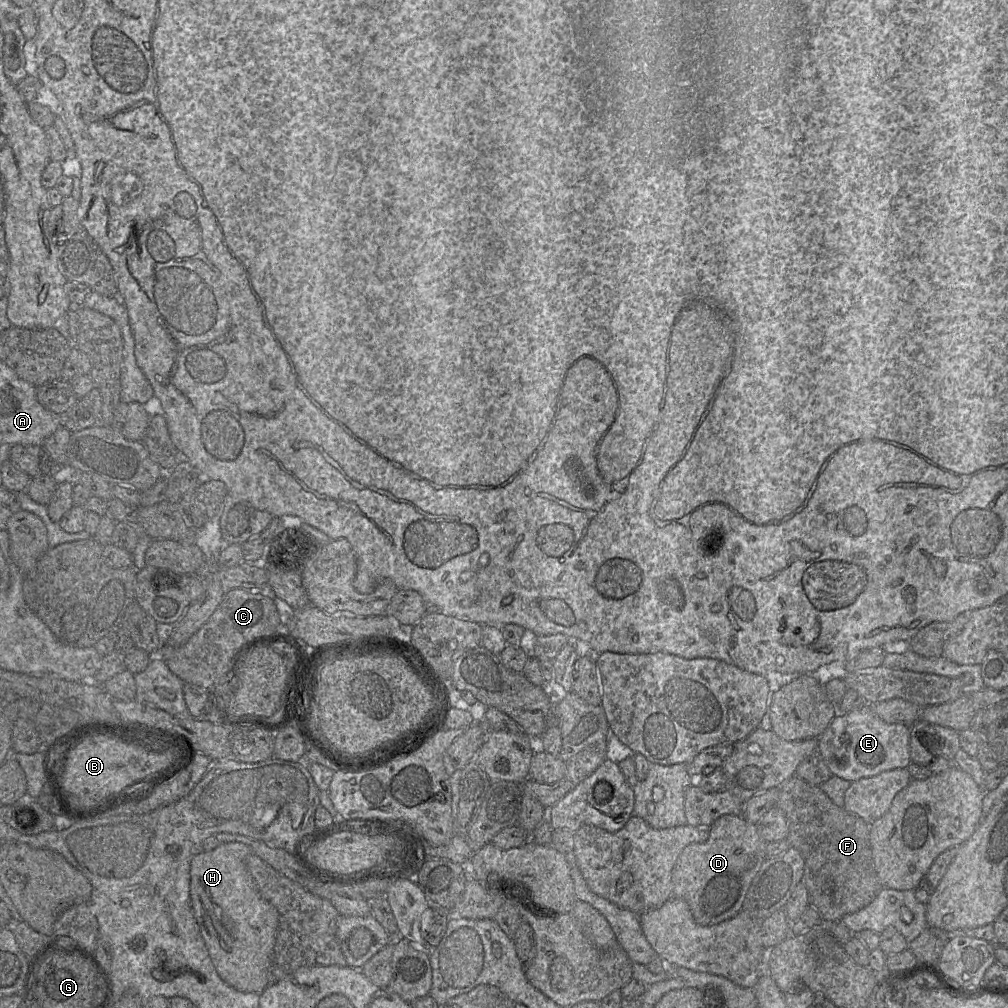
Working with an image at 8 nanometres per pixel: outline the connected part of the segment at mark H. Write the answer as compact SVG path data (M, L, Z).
M228 842L194 855L190 862L190 900L220 978L238 991L261 993L269 985L279 913L262 898L248 871L246 859L251 853L249 845Z

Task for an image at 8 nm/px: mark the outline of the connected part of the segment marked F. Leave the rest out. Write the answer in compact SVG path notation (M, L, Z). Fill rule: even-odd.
M792 776L777 788L780 808L788 822L786 841L799 851L804 861L802 883L809 893L809 905L817 910L823 923L835 923L848 914L855 913L869 905L883 889L873 863L869 839L870 825L863 819L838 807L821 790L803 779Z

